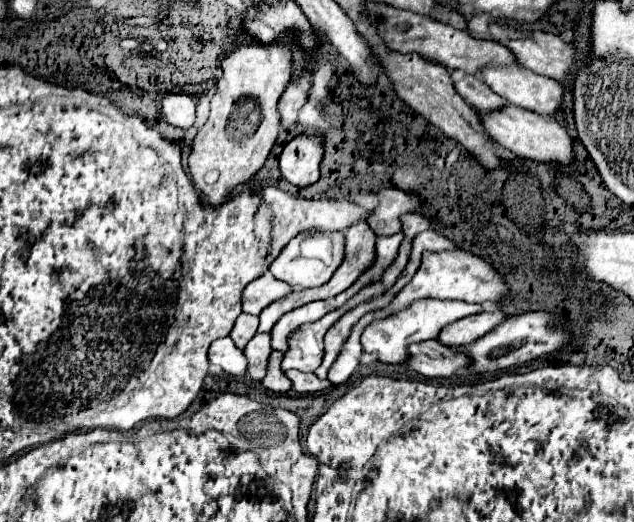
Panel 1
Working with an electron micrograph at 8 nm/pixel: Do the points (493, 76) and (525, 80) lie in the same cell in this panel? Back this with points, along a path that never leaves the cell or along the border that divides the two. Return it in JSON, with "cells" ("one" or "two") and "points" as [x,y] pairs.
{"cells":"one","points":[[509,77]]}

